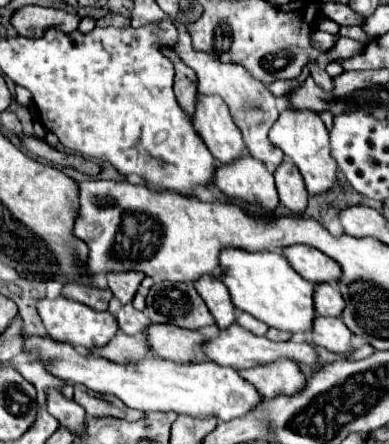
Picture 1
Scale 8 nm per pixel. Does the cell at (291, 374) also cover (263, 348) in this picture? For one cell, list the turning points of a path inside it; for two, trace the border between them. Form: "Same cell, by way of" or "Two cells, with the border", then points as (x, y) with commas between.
Two cells, with the border (238, 370), (258, 368), (259, 365), (275, 364), (275, 361), (278, 360), (291, 360), (295, 363), (300, 364)

